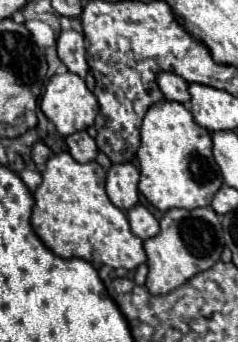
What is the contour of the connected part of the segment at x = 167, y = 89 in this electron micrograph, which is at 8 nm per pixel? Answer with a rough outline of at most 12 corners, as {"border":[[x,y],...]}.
{"border":[[174,72],[156,76],[168,100],[188,106],[188,84]]}

